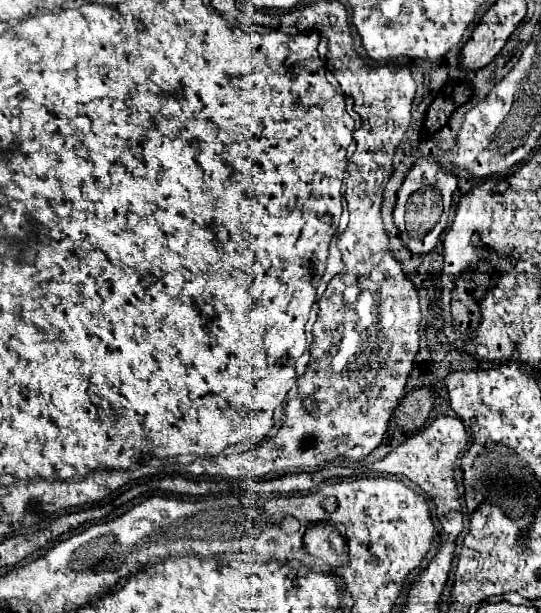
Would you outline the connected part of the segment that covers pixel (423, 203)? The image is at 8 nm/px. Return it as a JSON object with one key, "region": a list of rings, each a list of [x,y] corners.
{"region":[[[430,156],[418,158],[412,170],[406,174],[398,190],[394,222],[400,230],[400,240],[406,244],[406,248],[412,254],[426,254],[438,244],[438,238],[446,230],[446,224],[448,224],[452,192],[456,190],[456,186],[458,186],[458,178],[450,172],[442,172],[440,164]]]}

